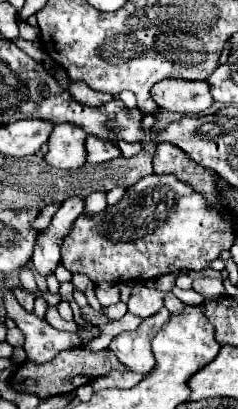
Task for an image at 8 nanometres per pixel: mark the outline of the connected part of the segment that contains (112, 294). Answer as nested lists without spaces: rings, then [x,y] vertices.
[[[95,284],[95,296],[101,302],[101,306],[111,306],[119,302],[119,286],[117,284]]]

